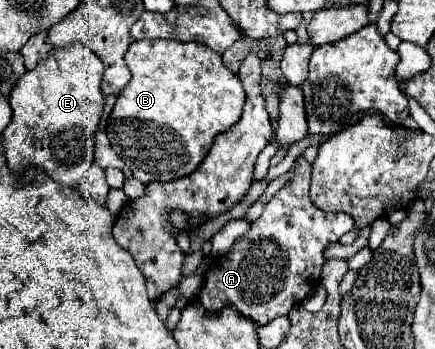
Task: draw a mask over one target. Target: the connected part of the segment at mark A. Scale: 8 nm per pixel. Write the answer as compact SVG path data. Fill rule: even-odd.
M298 156L298 162L300 168L296 176L264 206L260 218L250 226L250 236L236 240L230 252L214 260L206 272L200 302L208 312L220 312L226 306L234 306L240 314L250 316L260 324L268 324L276 316L288 314L318 288L324 250L354 228L354 216L316 208L308 196L312 166L304 162L302 156Z

